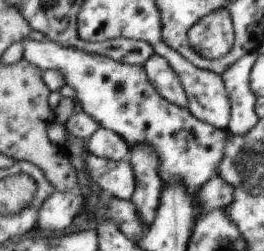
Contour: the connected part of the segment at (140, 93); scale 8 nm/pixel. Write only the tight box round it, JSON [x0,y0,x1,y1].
[21,35,232,201]

